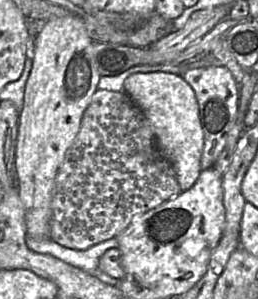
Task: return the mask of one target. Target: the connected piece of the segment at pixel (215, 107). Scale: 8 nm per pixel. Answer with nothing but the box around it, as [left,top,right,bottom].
[182,67,239,169]

